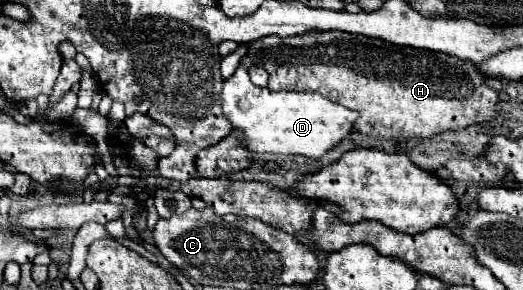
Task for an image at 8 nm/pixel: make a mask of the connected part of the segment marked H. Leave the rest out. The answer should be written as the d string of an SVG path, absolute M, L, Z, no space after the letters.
M310 31L292 39L276 35L262 37L250 43L248 55L252 63L262 65L272 81L272 91L314 91L326 99L350 107L360 113L356 131L380 139L392 137L432 137L444 131L466 129L470 125L496 117L498 91L486 85L486 75L472 63L446 55L414 47L398 47L382 39L366 35L352 35L342 31Z

